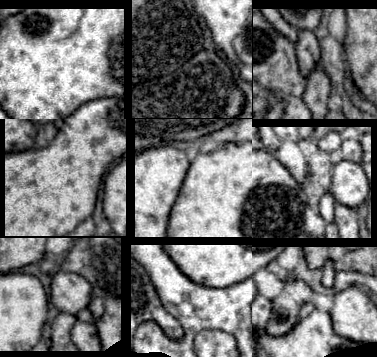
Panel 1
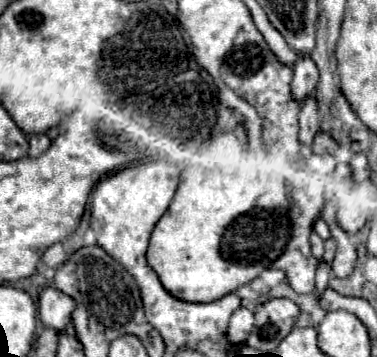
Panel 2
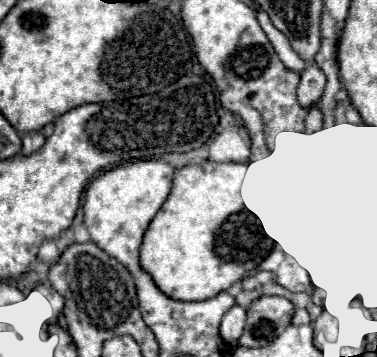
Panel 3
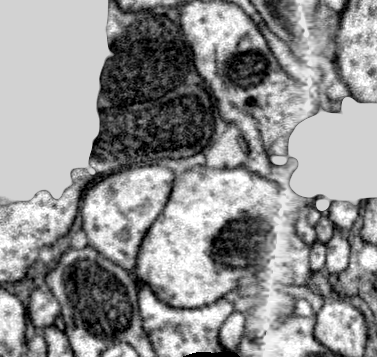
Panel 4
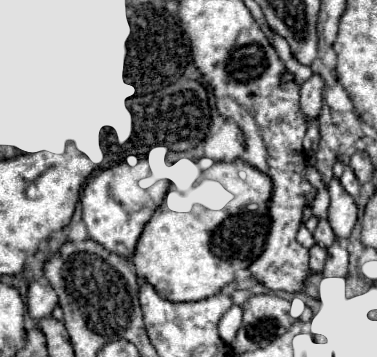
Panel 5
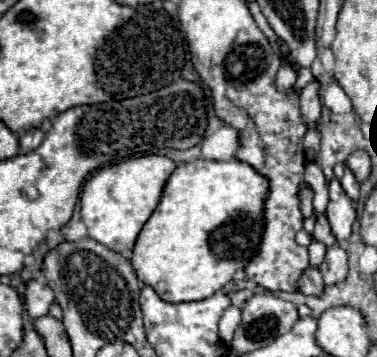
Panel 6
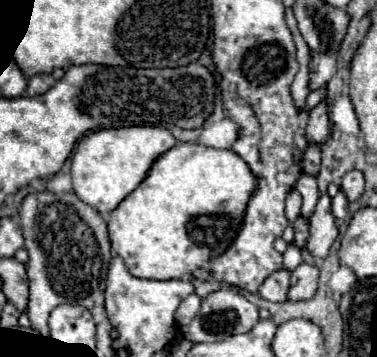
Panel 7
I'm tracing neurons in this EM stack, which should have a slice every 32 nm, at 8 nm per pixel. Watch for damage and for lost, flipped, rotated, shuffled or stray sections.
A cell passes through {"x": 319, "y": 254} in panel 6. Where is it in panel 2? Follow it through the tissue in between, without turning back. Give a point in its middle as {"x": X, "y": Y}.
{"x": 323, "y": 277}

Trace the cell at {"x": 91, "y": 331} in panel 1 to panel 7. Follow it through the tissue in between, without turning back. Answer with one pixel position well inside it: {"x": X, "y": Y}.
{"x": 15, "y": 281}

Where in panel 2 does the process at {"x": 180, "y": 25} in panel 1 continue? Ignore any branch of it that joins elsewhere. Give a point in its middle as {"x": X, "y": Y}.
{"x": 66, "y": 43}

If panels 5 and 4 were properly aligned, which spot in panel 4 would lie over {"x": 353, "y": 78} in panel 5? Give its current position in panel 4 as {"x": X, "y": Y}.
{"x": 353, "y": 71}

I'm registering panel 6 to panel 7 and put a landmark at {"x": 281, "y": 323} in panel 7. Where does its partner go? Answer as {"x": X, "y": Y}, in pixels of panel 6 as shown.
{"x": 321, "y": 314}

